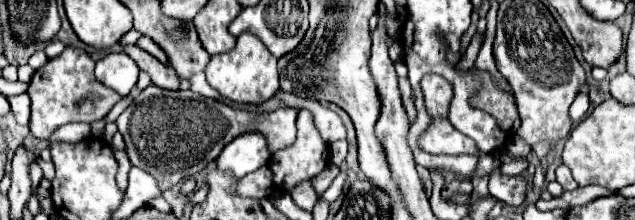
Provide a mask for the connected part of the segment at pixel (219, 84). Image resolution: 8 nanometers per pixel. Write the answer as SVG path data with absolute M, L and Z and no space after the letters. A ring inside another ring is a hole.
M240 34L236 48L230 52L224 52L220 56L212 56L212 62L208 64L206 78L212 88L216 88L224 98L238 102L238 104L264 104L270 100L278 90L278 68L276 58L268 54L268 48L256 38L254 34Z

